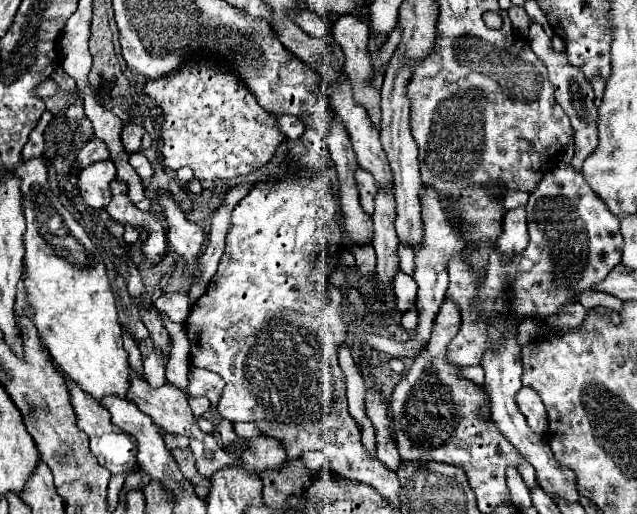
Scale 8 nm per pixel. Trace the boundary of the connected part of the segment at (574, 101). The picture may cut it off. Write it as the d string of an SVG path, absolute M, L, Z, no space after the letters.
M534 24L530 26L530 46L534 50L534 54L546 64L548 68L548 80L550 84L554 86L554 96L556 96L556 102L564 108L564 112L568 114L570 122L572 122L572 128L574 128L574 158L572 158L572 166L576 170L582 168L582 162L586 160L586 156L598 146L598 108L594 104L594 92L592 92L592 86L590 82L586 82L584 74L578 72L574 66L568 64L568 58L564 52L556 52L552 48L552 42L550 42L550 36L542 30L540 24Z

